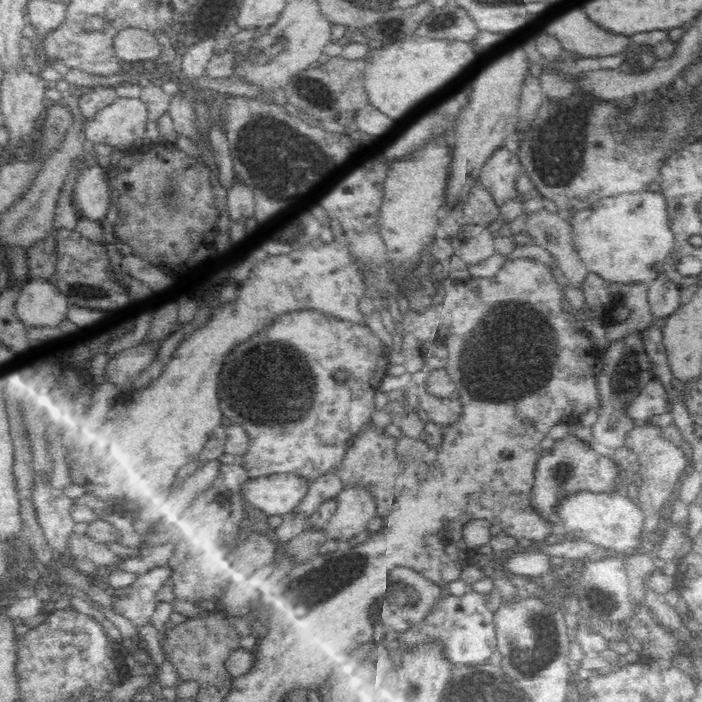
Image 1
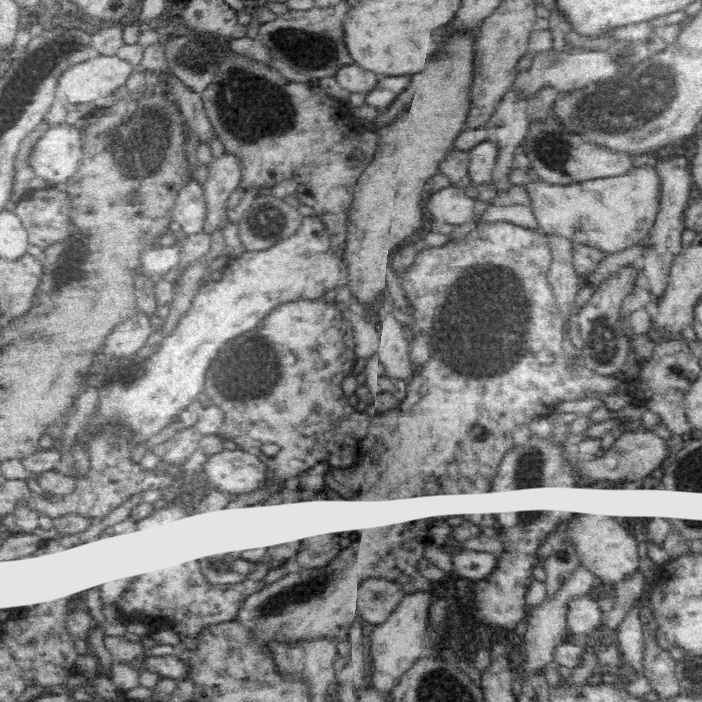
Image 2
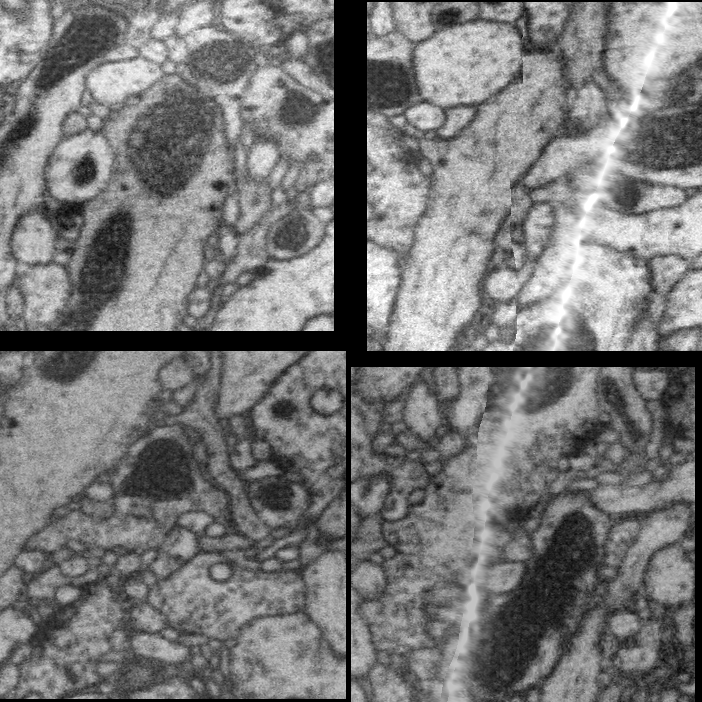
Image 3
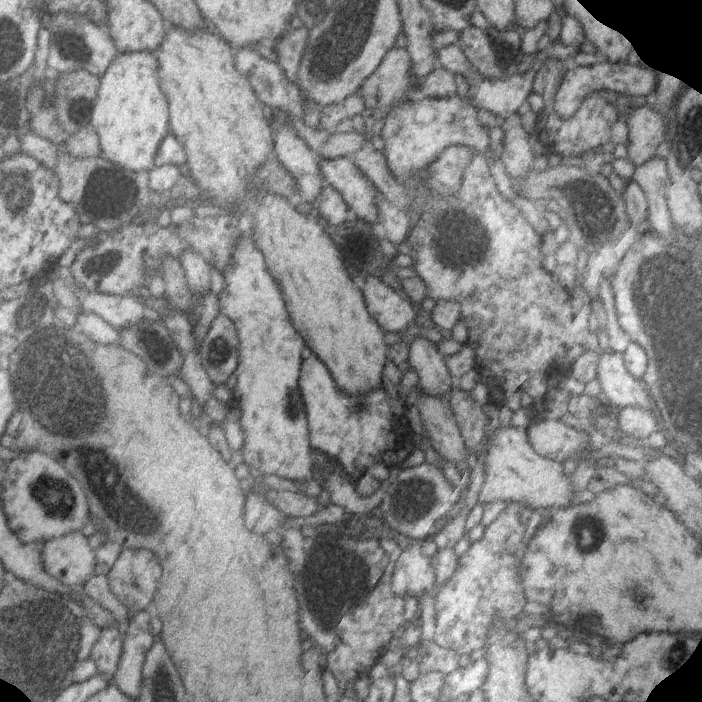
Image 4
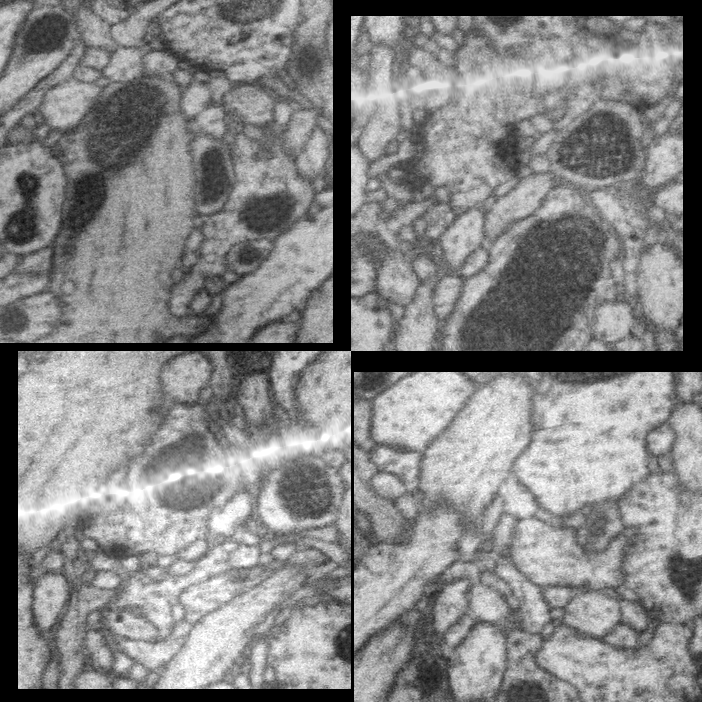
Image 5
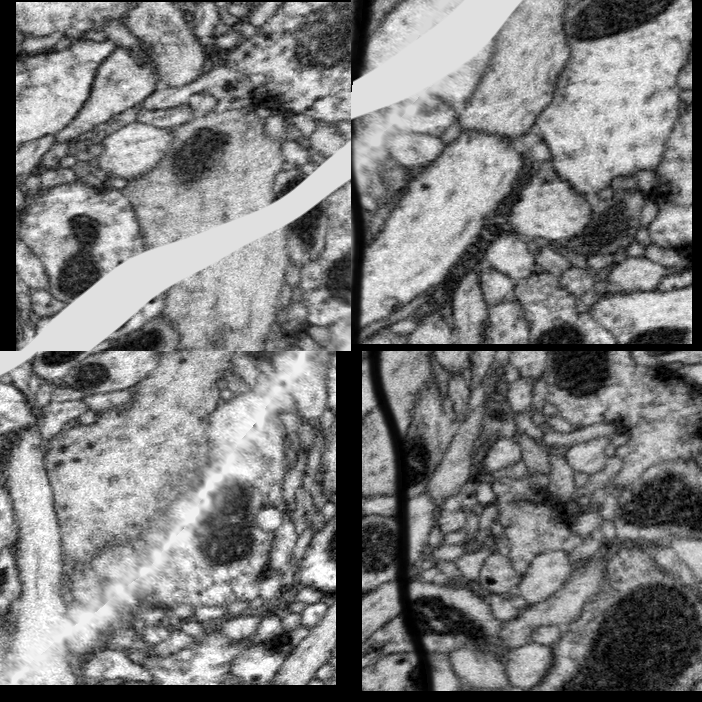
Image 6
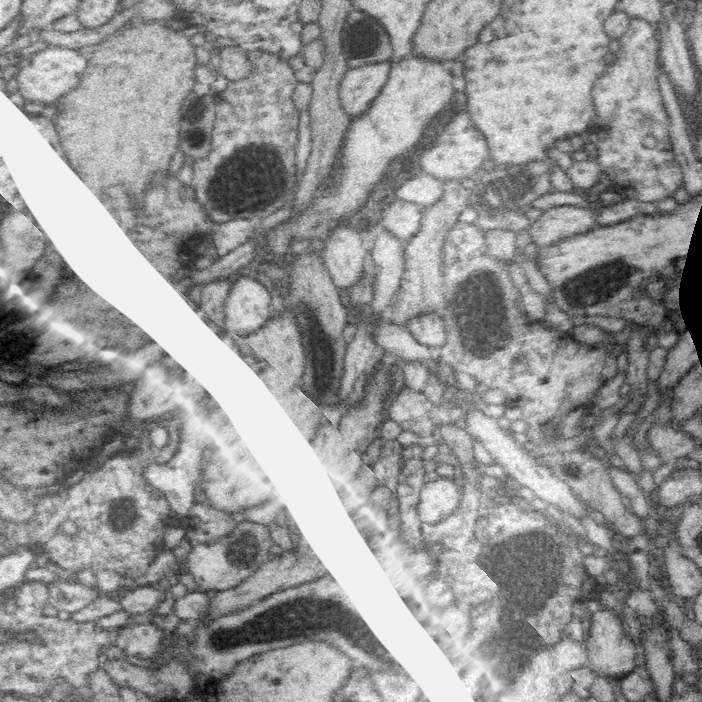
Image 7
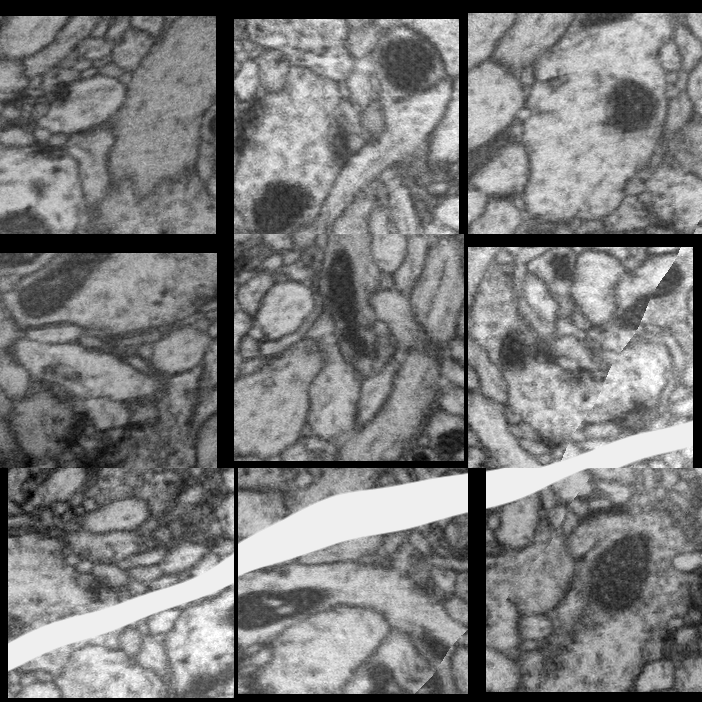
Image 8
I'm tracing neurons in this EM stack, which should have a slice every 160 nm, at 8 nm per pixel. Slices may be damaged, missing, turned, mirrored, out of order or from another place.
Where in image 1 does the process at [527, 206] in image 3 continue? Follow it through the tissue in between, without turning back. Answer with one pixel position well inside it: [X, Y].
[480, 209]

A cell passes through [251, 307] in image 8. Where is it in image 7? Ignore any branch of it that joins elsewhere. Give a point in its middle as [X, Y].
[214, 295]

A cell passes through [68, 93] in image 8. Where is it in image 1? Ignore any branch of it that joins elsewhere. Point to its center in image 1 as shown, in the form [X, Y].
[123, 124]

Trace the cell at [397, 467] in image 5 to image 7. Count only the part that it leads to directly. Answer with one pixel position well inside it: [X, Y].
[364, 40]

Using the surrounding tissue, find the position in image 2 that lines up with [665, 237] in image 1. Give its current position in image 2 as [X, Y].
[647, 219]

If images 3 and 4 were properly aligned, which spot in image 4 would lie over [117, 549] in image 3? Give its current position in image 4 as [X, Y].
[385, 644]

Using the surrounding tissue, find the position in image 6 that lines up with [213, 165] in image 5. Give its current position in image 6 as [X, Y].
[307, 228]

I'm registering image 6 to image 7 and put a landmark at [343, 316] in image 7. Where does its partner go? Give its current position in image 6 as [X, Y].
[445, 374]

